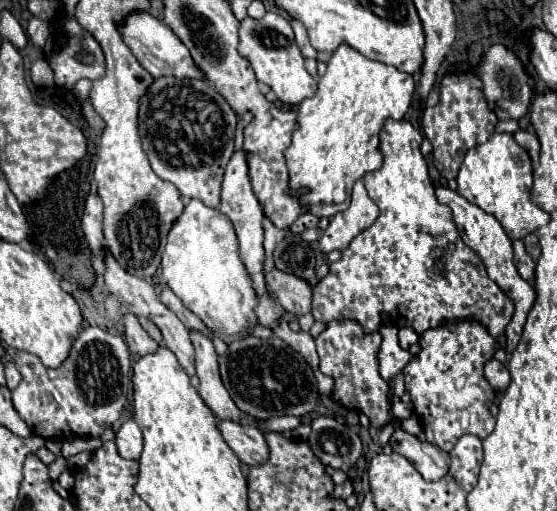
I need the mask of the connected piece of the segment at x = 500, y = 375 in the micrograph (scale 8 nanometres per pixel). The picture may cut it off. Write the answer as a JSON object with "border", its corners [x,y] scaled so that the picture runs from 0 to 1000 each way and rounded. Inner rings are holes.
{"border":[[[887,701],[869,716],[869,736],[880,748],[880,755],[887,763],[894,763],[894,767],[905,767],[912,759],[912,751],[916,751],[916,728],[912,728],[912,720],[901,708],[887,705]]]}

